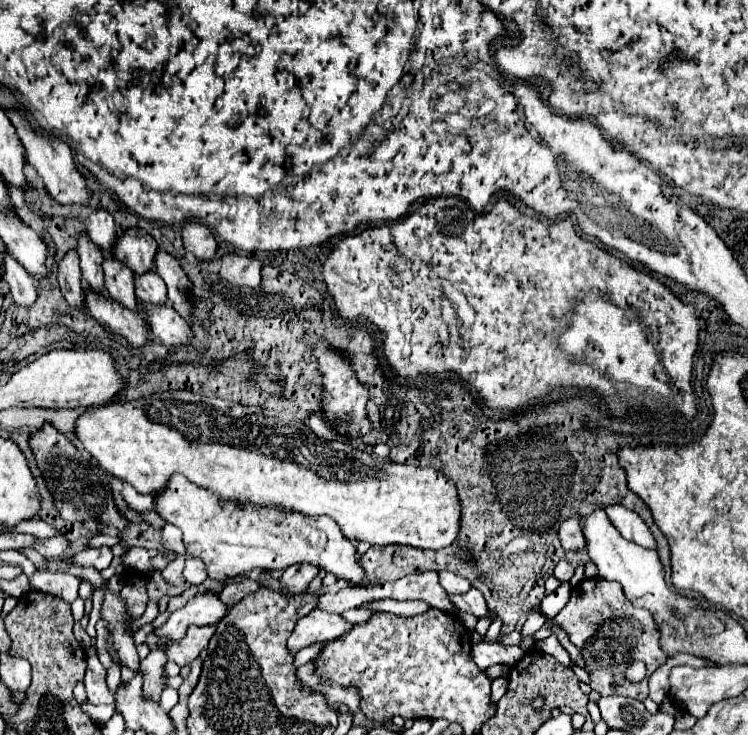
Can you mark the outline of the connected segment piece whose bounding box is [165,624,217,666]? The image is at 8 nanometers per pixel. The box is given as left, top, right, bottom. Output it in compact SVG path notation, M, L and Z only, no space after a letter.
M215 624L211 626L189 626L187 628L187 636L179 642L171 642L165 650L167 654L167 660L173 660L177 662L179 666L185 666L185 664L191 664L199 654L201 650L207 648L211 636L215 634Z

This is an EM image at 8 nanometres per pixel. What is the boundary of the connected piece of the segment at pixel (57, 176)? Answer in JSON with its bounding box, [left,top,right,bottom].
[5,110,89,204]

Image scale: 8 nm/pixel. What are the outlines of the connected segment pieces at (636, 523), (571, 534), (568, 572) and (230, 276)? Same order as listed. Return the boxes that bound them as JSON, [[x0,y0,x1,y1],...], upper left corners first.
[[605,504,655,548],[557,516,585,550],[553,560,575,582],[221,254,261,286]]

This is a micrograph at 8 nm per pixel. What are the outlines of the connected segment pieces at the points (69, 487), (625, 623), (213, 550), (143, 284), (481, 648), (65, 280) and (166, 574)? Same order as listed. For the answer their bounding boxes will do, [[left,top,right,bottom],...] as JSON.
[[29,422,125,530],[533,576,665,700],[151,474,361,586],[135,270,165,304],[471,642,525,670],[57,250,83,308],[161,556,185,586]]

